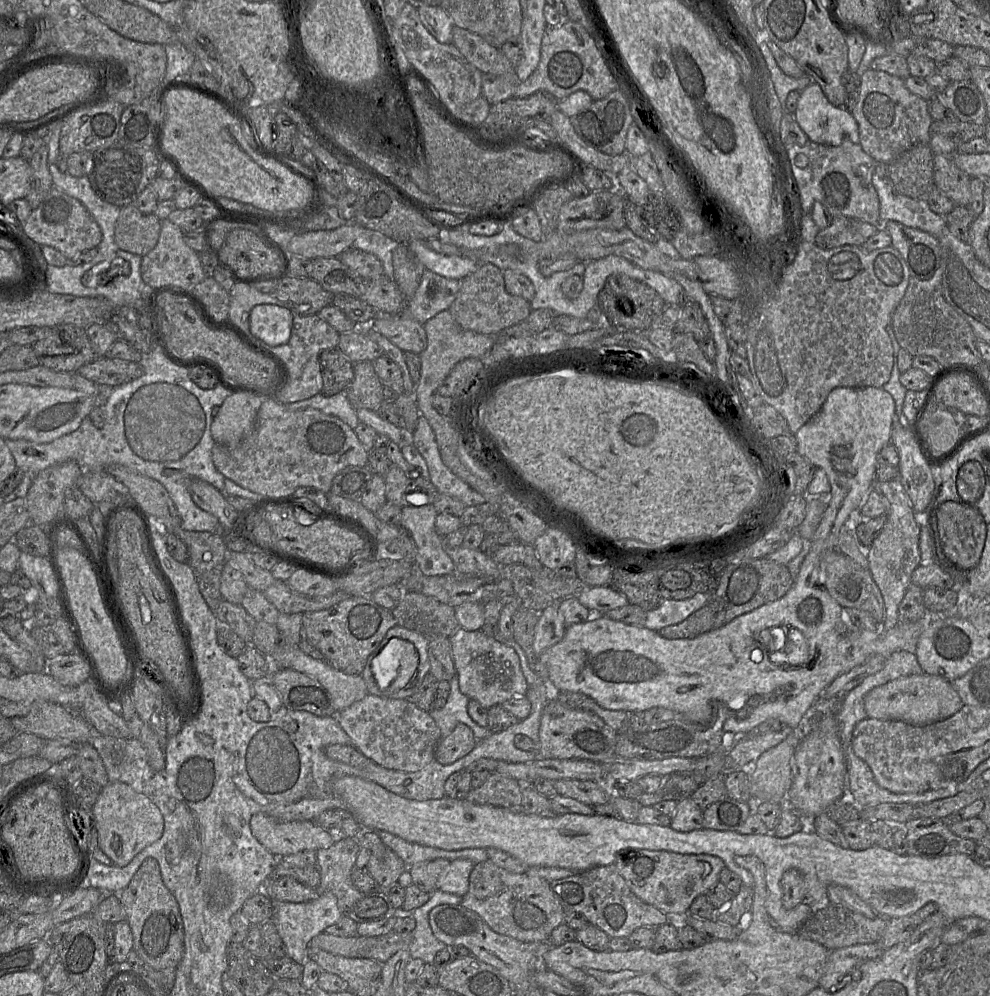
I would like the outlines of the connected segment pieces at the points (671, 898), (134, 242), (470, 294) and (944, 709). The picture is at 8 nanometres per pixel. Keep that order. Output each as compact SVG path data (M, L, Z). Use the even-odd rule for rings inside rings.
M630 848L619 851L613 865L636 897L671 919L687 915L693 900L699 895L706 895L712 886L720 882L719 874L725 867L722 859L713 855Z
M133 204L121 207L115 223L115 242L121 250L145 256L157 244L161 229L161 220L154 214L144 214Z
M480 263L474 273L459 280L459 292L448 310L463 329L484 335L497 335L524 321L532 311L529 301L506 291L503 271L491 263Z
M923 673L900 677L873 688L865 695L864 706L869 718L900 720L914 726L926 726L951 717L964 704L950 681Z

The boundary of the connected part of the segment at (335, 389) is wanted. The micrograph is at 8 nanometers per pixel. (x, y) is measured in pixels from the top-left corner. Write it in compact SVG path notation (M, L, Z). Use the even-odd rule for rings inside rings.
M337 347L320 352L318 360L323 380L323 395L333 396L342 392L352 382L353 363Z

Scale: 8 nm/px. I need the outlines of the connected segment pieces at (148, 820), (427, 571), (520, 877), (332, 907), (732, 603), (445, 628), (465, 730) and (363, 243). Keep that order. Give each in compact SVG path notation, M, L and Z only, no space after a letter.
M109 782L102 787L91 808L91 819L97 829L98 847L118 867L128 865L145 847L159 840L164 831L164 818L158 807L123 782Z
M432 504L402 507L400 527L411 535L416 547L415 567L425 576L449 575L455 572L451 557L444 550L444 538L436 531L437 512Z
M490 859L474 865L469 876L469 889L462 897L461 905L477 913L494 932L522 942L549 941L552 931L564 923L564 909L552 892L548 881L537 876L529 876L526 872L509 872Z
M322 892L317 898L303 903L271 900L273 905L272 919L285 944L286 956L298 964L304 965L308 959L308 944L310 940L324 932L328 926L335 924L342 916L336 896L331 892Z
M743 559L727 565L719 576L719 582L712 598L684 621L663 627L658 633L666 639L694 638L708 631L718 629L738 616L782 598L792 587L793 580L786 566L768 560Z
M404 591L391 612L398 625L422 633L428 638L450 637L460 627L455 607L418 591Z
M458 723L454 730L442 737L435 750L435 760L448 765L469 754L477 743L472 730L463 723Z
M364 229L365 231L362 231L362 234L354 240L351 248L360 249L375 255L382 264L383 275L391 281L395 281L392 254L399 243L380 232Z

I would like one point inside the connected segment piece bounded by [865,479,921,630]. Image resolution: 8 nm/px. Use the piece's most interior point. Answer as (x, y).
(892, 557)

